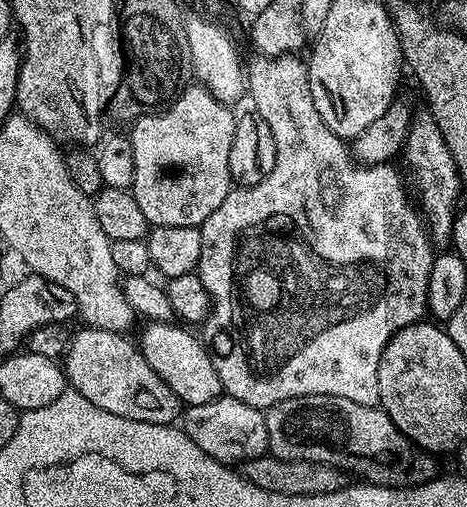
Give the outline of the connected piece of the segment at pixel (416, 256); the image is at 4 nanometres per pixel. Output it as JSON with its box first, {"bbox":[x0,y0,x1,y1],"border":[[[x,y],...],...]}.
{"bbox":[197,55,435,410],"border":[[[296,55],[288,56],[270,56],[268,58],[254,59],[254,64],[247,68],[247,96],[253,99],[252,111],[263,118],[263,122],[267,122],[267,126],[271,126],[271,138],[275,138],[275,166],[263,178],[263,182],[259,182],[250,188],[234,187],[229,193],[229,197],[200,225],[203,234],[203,254],[201,261],[197,264],[197,272],[201,277],[203,286],[209,295],[209,303],[211,311],[205,323],[200,325],[199,339],[206,348],[212,353],[213,365],[219,374],[219,382],[221,383],[224,395],[235,398],[239,402],[247,402],[247,406],[268,410],[271,406],[275,406],[279,402],[283,402],[287,398],[299,398],[300,396],[334,396],[335,398],[347,398],[350,402],[359,402],[359,406],[374,407],[380,405],[379,390],[379,366],[381,355],[387,346],[389,339],[396,334],[401,328],[409,327],[417,321],[424,321],[427,316],[429,303],[427,302],[427,282],[431,278],[431,266],[435,255],[435,244],[431,239],[430,233],[427,231],[426,225],[423,223],[423,216],[420,211],[409,201],[409,192],[405,189],[405,180],[401,177],[401,172],[397,168],[392,168],[392,163],[370,164],[362,166],[353,159],[351,148],[344,140],[340,140],[337,135],[323,122],[323,118],[319,118],[319,110],[315,110],[315,100],[311,98],[309,93],[309,70],[304,63],[297,61]]]}

